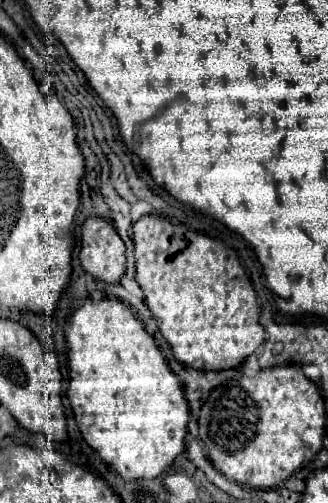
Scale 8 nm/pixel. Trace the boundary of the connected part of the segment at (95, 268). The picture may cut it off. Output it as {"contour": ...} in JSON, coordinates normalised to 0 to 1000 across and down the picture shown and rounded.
{"contour":[[[268,435],[250,451],[244,523],[268,547],[317,563],[366,563],[384,539],[384,491],[323,435]]]}

